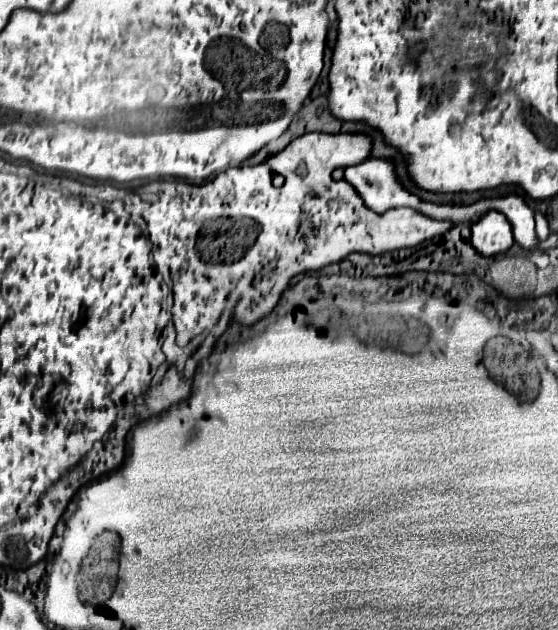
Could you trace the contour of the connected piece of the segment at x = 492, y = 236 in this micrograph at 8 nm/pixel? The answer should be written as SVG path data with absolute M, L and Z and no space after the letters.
M487 212L471 226L471 246L485 258L505 252L511 244L511 224L499 212Z

